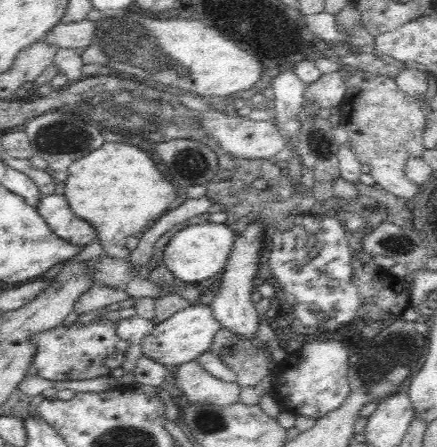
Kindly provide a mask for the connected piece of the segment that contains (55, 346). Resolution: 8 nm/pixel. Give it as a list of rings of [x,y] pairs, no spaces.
[[[108,319],[92,321],[83,327],[75,323],[69,329],[61,323],[57,328],[42,332],[36,338],[38,349],[32,362],[32,371],[45,380],[61,382],[109,375],[112,370],[121,367],[130,345],[130,341],[121,339],[115,332],[116,327],[113,327]]]

